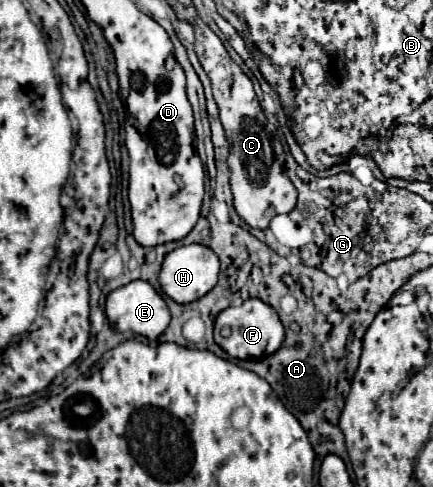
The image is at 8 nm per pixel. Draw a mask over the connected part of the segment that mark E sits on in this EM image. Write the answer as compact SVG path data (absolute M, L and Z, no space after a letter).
M131 281L129 285L123 285L107 295L107 305L105 305L107 319L115 331L131 331L135 335L147 337L147 339L157 339L169 325L171 313L163 301L163 297L147 283L147 281Z

